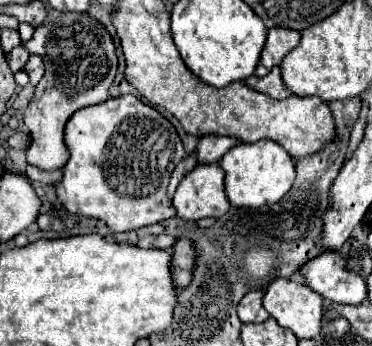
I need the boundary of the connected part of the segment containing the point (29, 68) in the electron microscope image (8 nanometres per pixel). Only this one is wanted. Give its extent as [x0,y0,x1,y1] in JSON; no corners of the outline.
[24,54,44,86]

